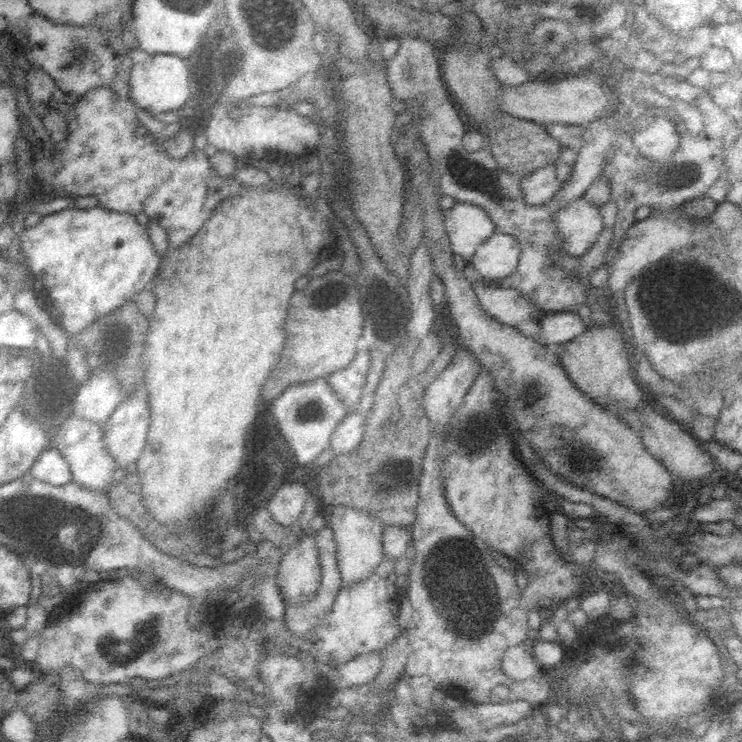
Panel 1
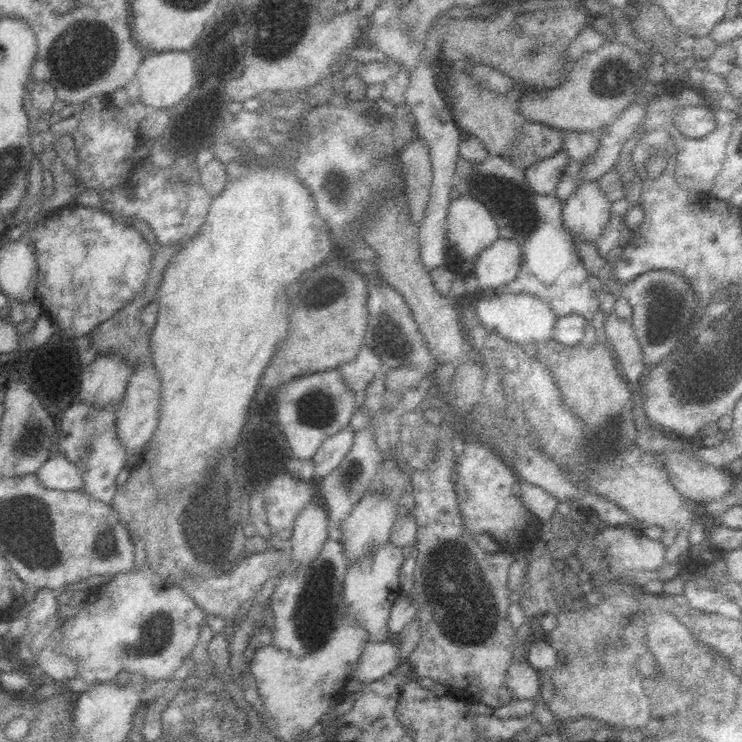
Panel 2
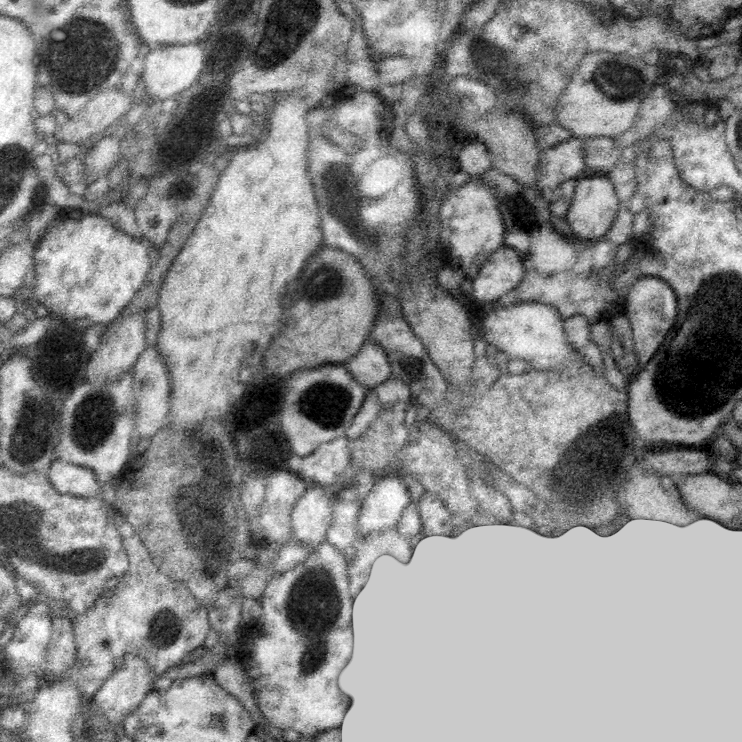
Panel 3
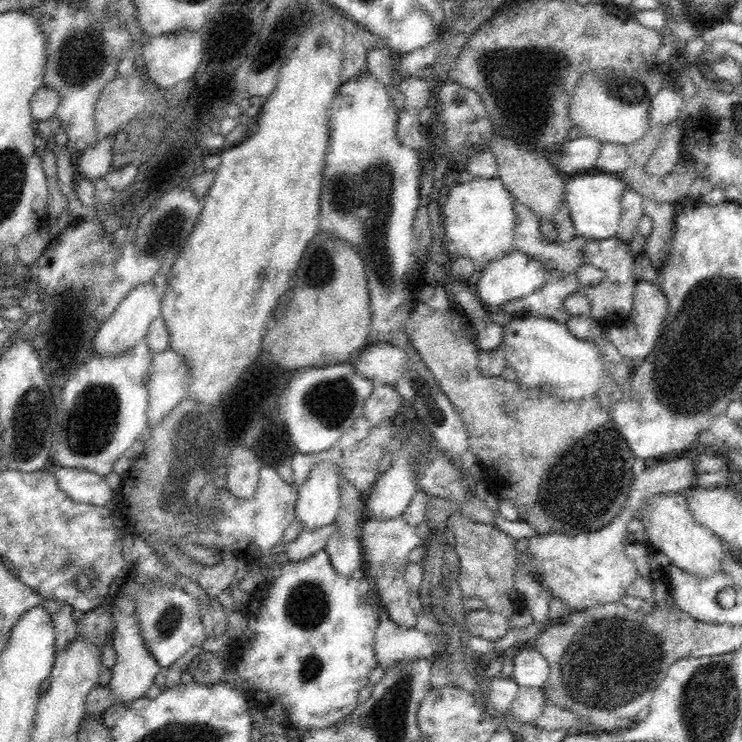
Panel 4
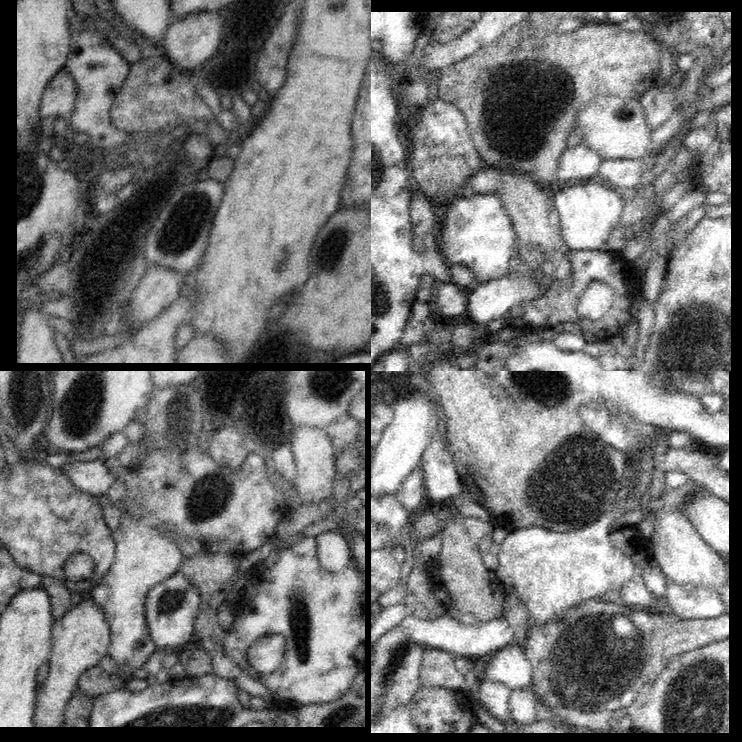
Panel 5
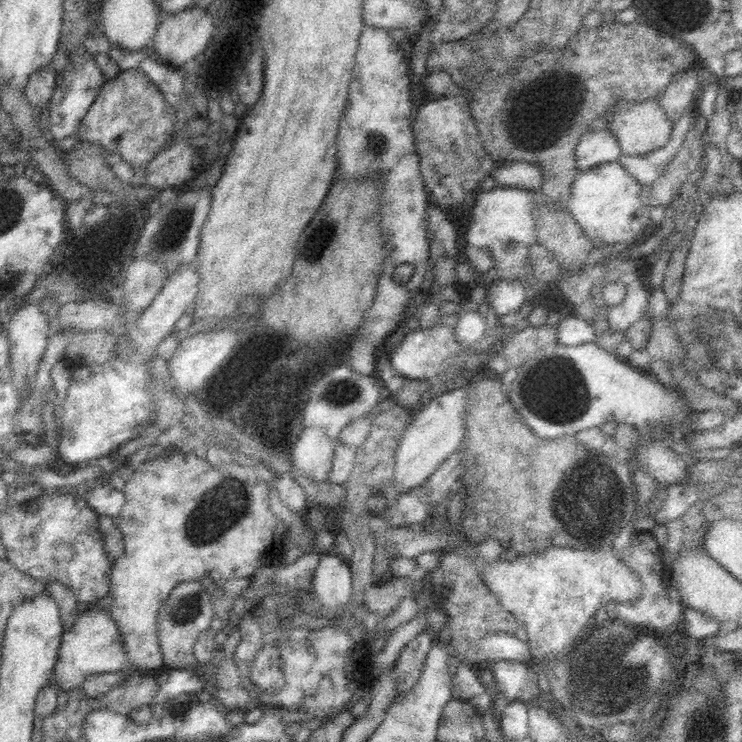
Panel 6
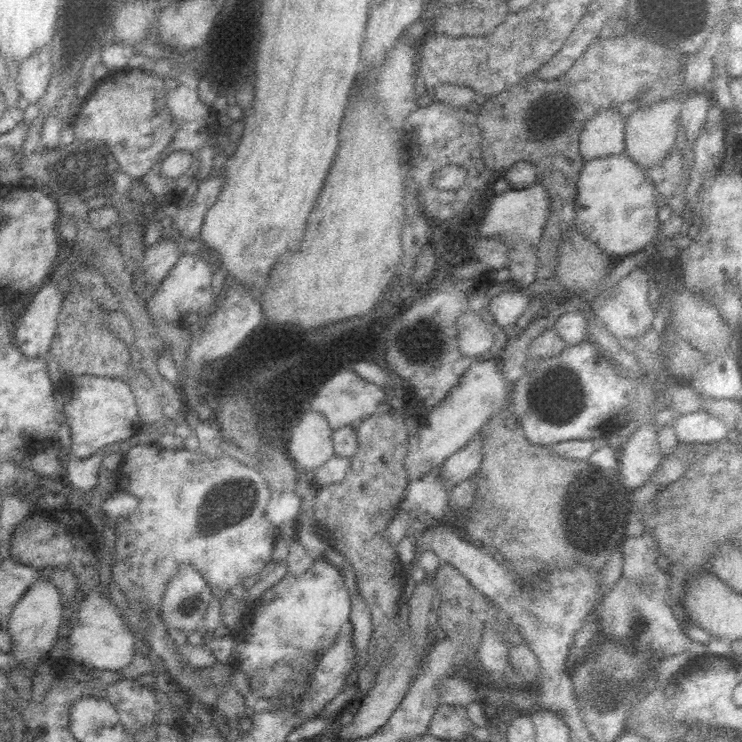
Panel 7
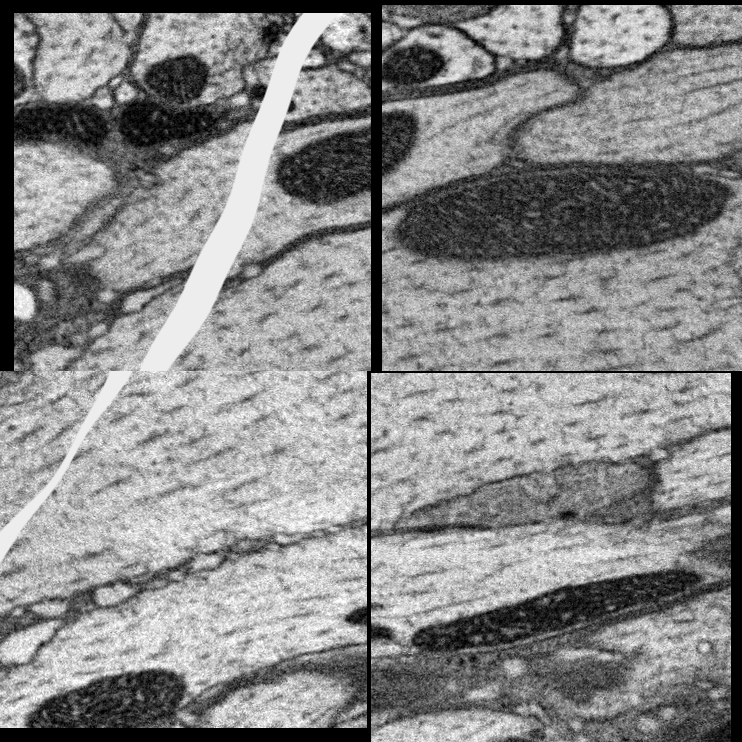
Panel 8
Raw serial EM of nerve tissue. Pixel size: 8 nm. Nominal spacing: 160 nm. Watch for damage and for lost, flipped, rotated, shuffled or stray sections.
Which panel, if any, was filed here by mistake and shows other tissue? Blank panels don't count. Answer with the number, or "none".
8

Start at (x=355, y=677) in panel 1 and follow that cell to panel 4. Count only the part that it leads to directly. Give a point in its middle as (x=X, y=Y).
(x=394, y=643)

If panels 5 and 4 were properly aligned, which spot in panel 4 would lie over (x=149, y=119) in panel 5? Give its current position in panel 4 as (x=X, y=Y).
(x=132, y=127)

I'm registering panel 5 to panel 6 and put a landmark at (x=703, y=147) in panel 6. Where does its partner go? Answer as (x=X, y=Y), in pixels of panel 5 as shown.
(x=691, y=158)

